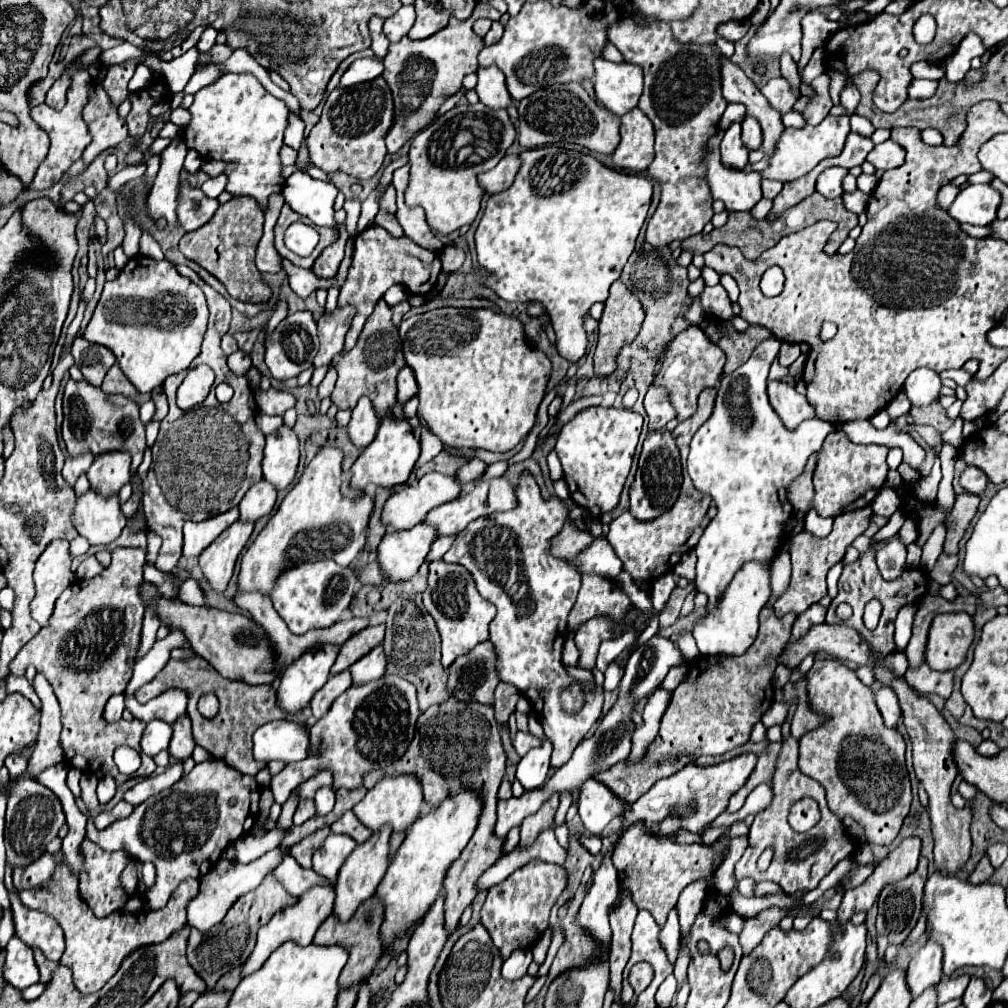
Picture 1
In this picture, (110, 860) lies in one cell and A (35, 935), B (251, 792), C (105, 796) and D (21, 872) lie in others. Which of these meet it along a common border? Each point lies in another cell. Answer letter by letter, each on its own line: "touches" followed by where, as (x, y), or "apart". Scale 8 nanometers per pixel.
A: apart
B: touches (106, 849)
C: apart
D: apart

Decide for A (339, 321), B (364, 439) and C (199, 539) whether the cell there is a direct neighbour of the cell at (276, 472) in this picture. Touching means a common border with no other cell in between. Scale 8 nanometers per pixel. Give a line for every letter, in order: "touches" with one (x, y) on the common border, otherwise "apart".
A: apart
B: apart
C: apart

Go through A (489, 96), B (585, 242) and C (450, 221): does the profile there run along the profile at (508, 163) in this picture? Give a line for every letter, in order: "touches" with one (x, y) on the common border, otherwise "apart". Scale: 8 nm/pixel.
A: apart
B: touches (513, 180)
C: touches (486, 171)

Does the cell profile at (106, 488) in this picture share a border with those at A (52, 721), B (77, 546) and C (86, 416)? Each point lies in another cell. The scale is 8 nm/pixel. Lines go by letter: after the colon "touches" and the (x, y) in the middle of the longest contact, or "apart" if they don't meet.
A: apart
B: apart
C: touches (119, 449)

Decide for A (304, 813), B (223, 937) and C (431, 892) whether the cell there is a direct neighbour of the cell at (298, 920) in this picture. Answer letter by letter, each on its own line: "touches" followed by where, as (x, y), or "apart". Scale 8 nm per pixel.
A: apart
B: touches (264, 925)
C: apart

